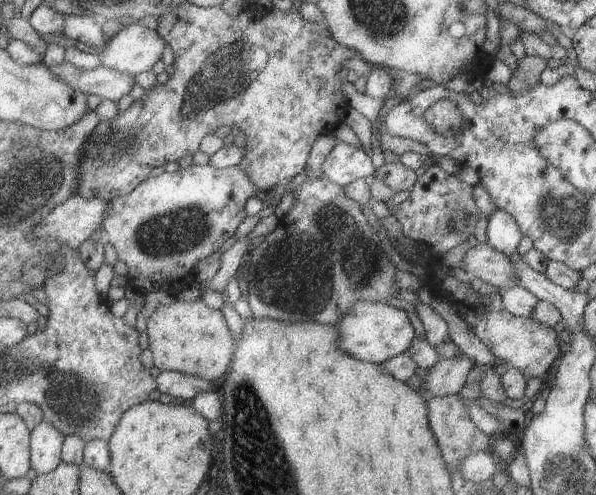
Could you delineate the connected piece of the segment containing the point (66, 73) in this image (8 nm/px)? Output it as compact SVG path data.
M63 60L61 64L50 66L49 70L55 78L61 78L73 90L87 95L95 94L103 100L118 101L129 94L136 84L131 74L121 74L101 65L92 70L79 69Z

